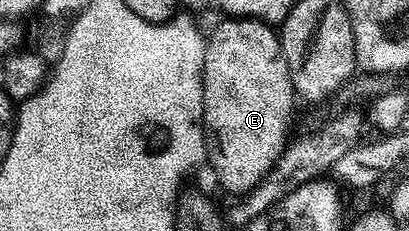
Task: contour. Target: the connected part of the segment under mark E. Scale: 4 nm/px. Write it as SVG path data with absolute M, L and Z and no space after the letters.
M225 17L222 20L222 23L213 32L208 32L205 41L205 60L203 61L203 73L201 74L201 80L203 81L203 117L201 122L205 125L205 154L208 166L213 166L213 171L217 174L218 181L227 190L234 191L234 196L241 197L260 185L261 180L269 174L269 170L277 164L277 158L285 152L285 148L291 139L289 122L293 119L295 92L287 69L287 61L283 57L281 36L270 24L263 23L260 19L243 19L240 17Z

